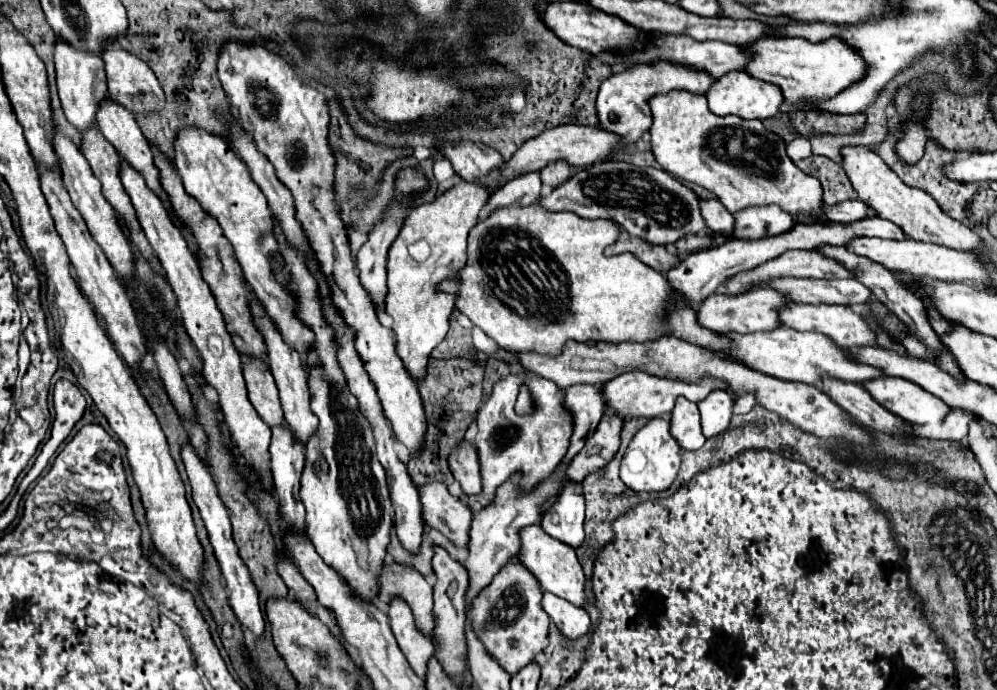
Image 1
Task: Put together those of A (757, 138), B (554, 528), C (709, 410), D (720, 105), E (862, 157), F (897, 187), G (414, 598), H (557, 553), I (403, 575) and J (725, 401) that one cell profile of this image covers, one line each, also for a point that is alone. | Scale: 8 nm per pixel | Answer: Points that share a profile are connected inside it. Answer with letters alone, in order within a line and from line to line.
A
B
C J
D
E F
G I
H

